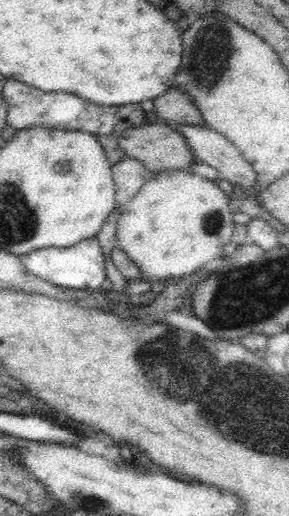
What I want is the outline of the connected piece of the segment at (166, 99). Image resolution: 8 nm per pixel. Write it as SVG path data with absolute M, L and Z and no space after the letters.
M168 88L164 94L152 100L153 112L159 120L169 124L198 124L202 125L202 115L193 100L187 95L178 92L176 88Z

